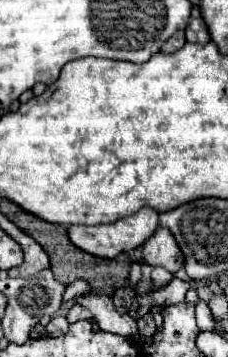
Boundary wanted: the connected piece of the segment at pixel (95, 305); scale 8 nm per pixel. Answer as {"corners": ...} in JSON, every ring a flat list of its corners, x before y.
{"corners":[[91,293,85,295,85,299,81,299,81,305,89,307,91,313,95,315,97,325,103,331,111,331,111,333,119,333,125,337,133,337,135,341,139,341,139,333,137,333,137,323,135,319,131,319,129,315,121,315,111,297,95,297]]}

